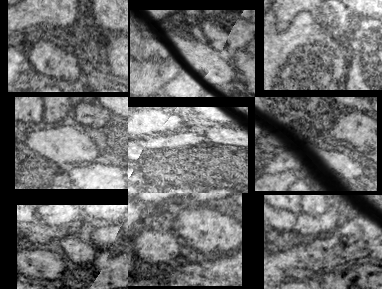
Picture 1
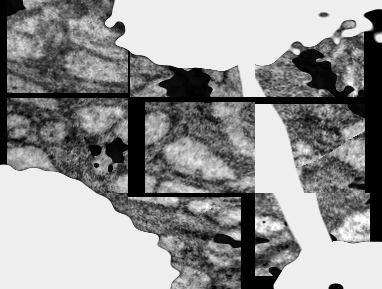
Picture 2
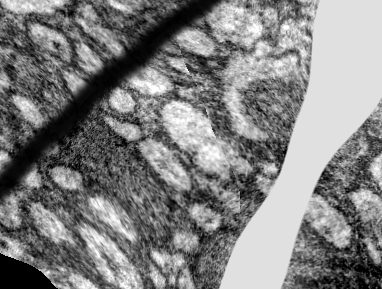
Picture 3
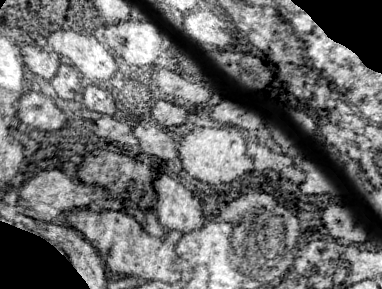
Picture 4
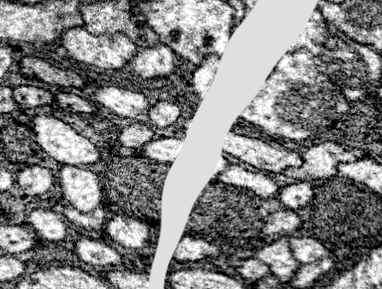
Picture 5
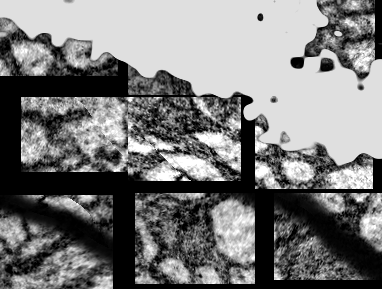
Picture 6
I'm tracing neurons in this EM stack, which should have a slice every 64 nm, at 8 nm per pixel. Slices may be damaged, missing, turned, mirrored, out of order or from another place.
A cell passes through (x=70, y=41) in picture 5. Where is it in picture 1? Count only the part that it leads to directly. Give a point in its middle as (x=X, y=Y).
(x=147, y=79)

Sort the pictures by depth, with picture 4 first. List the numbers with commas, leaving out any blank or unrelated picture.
4, 1, 3, 2, 6, 5

